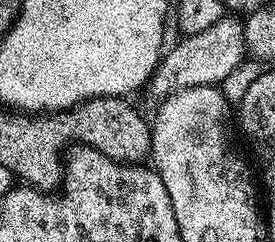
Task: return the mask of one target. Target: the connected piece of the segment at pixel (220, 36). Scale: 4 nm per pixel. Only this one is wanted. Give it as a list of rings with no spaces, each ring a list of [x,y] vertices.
[[[225,16],[218,24],[206,28],[206,32],[181,37],[181,42],[173,50],[171,47],[156,66],[150,79],[153,92],[167,96],[173,90],[185,90],[187,86],[216,86],[223,78],[230,77],[246,55],[245,23],[236,18],[239,17]]]

